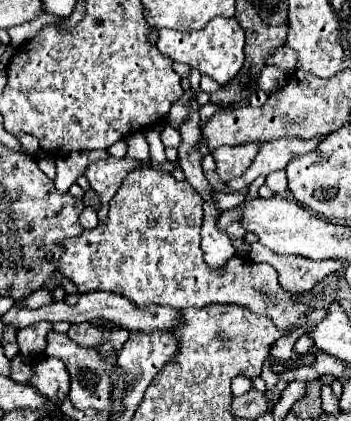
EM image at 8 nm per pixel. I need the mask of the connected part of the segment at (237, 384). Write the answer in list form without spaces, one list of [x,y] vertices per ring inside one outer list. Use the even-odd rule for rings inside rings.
[[[237,376],[232,380],[231,390],[233,396],[240,396],[252,389],[252,379],[244,376]]]

